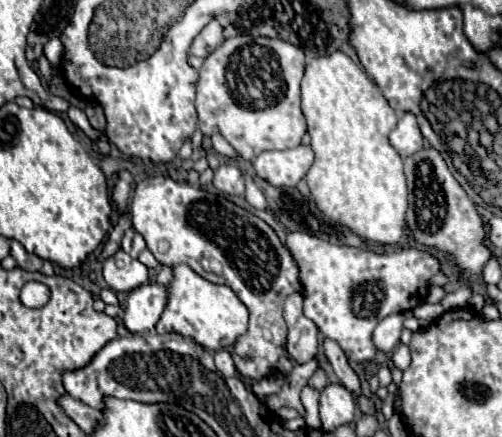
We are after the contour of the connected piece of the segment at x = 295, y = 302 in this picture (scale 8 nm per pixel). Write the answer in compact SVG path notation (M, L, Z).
M293 293L285 301L283 309L289 337L287 337L287 351L297 363L305 363L317 353L317 325L305 317L303 313L303 297Z

